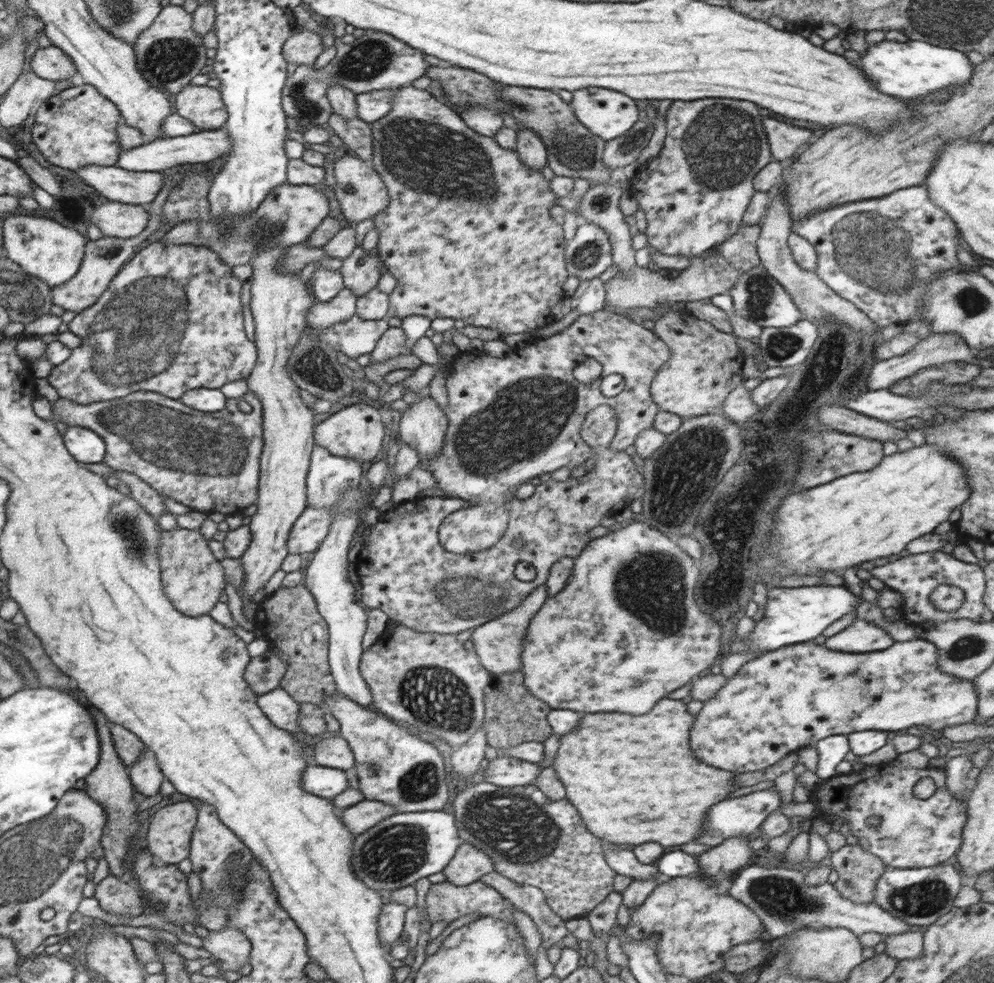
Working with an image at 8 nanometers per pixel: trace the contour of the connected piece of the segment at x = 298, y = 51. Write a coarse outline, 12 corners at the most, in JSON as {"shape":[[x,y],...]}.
{"shape":[[300,28],[283,46],[284,61],[313,65],[323,37]]}

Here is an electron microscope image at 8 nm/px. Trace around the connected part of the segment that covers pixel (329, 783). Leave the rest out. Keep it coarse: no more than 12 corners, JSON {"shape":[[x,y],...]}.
{"shape":[[308,764],[306,792],[331,800],[349,782],[343,770]]}

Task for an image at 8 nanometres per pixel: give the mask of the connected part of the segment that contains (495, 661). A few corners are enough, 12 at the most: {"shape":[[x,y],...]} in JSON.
{"shape":[[540,586],[516,609],[476,627],[473,651],[495,679],[520,672]]}

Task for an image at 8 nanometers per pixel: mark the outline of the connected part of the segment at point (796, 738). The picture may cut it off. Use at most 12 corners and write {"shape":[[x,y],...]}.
{"shape":[[926,639],[814,642],[704,701],[698,760],[740,774],[843,733],[974,723]]}

